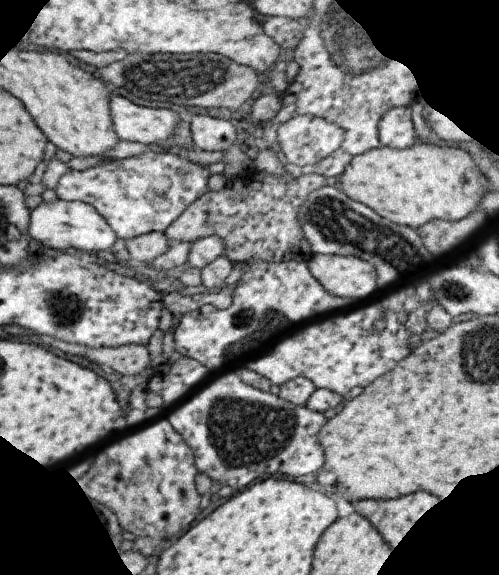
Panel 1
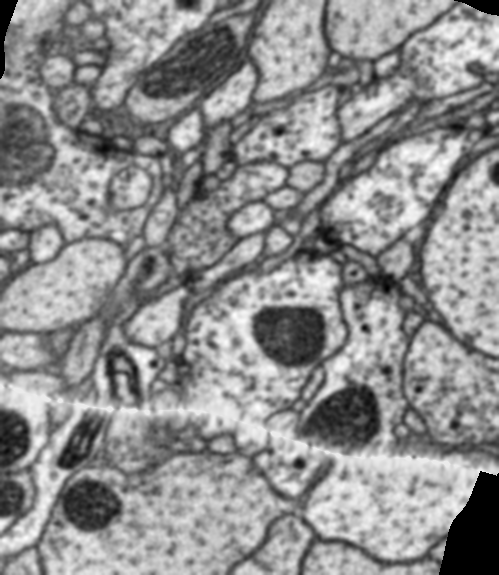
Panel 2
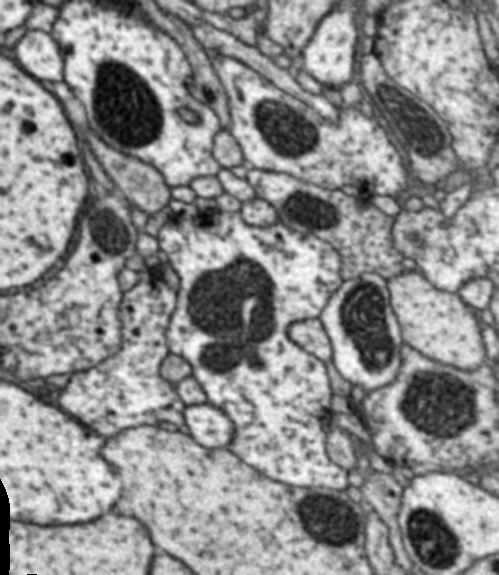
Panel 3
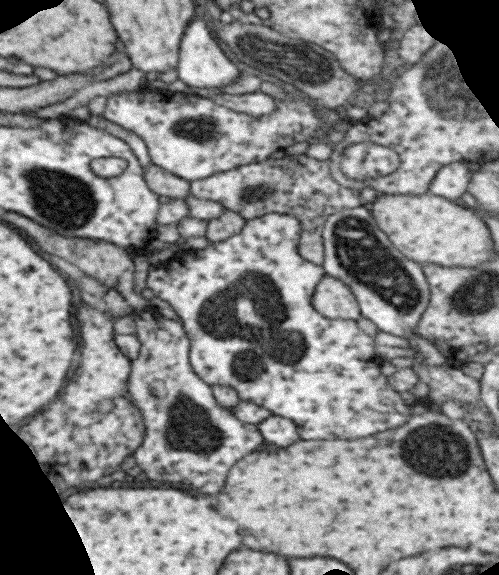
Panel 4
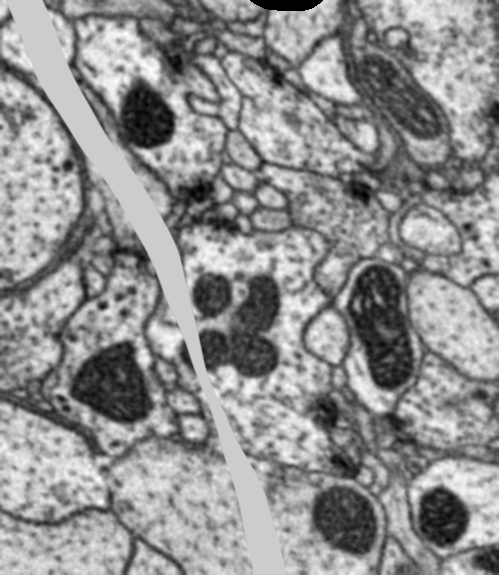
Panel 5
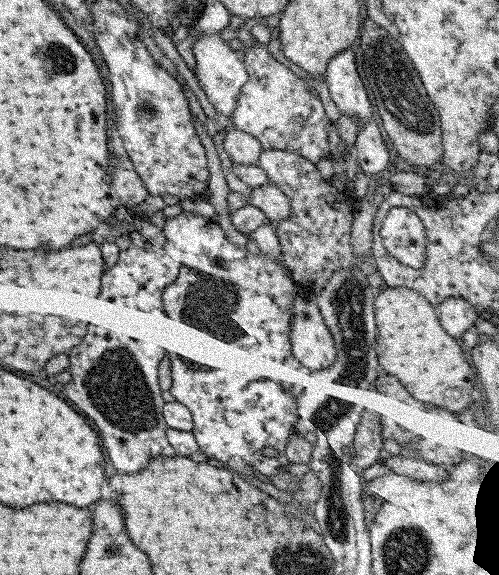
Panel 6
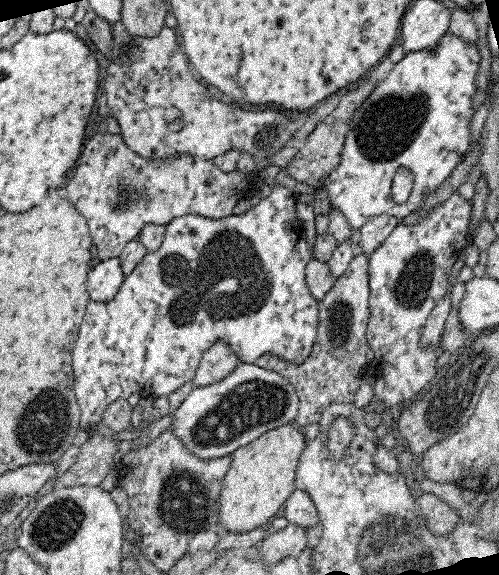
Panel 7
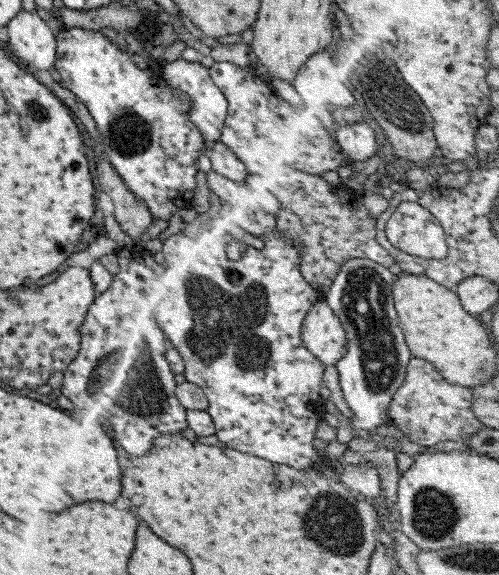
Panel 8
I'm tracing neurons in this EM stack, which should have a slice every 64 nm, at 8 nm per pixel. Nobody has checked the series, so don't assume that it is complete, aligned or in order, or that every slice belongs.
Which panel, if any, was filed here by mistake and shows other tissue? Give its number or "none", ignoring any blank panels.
none

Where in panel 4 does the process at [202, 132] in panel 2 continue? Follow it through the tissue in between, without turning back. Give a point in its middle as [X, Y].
[256, 104]

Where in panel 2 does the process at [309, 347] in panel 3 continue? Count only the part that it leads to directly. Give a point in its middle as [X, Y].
[154, 324]

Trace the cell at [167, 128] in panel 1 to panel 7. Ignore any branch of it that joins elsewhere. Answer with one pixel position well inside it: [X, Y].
[487, 303]

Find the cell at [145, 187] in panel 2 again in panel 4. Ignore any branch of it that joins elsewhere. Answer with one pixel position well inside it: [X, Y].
[362, 161]

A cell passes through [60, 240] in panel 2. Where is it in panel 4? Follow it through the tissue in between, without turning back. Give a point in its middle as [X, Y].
[451, 182]

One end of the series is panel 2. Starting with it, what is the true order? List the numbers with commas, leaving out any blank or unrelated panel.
2, 6, 1, 8, 5, 4, 7, 3

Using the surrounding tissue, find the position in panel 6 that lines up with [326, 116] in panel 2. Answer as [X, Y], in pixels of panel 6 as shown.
[251, 85]

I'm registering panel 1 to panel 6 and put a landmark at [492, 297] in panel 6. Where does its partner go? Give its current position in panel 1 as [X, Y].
[395, 87]

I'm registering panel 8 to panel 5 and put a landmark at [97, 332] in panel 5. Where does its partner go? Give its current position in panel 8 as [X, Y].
[114, 330]

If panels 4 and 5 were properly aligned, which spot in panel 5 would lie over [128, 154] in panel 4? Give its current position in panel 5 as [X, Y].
[222, 107]

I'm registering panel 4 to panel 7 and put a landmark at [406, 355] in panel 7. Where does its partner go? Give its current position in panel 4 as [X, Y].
[274, 118]

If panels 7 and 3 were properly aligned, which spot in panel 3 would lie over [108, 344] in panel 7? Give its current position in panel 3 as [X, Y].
[268, 439]

